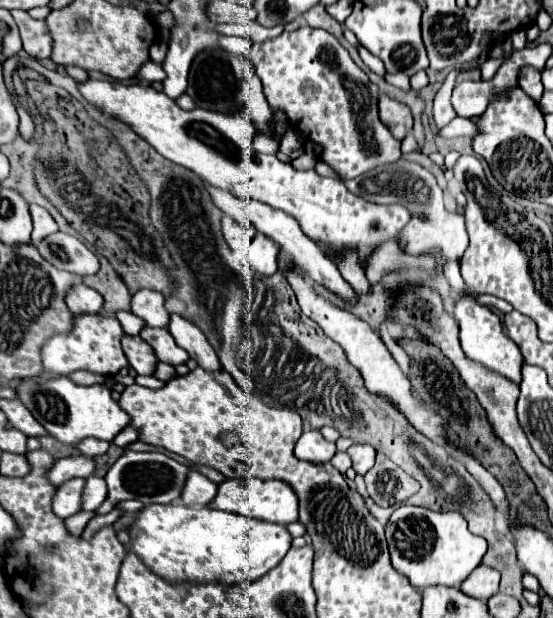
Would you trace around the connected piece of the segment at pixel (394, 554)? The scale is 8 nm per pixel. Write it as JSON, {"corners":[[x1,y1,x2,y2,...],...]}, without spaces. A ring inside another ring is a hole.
{"corners":[[399,506,385,528,393,568,405,574,415,588,459,586,483,560,487,542,467,530,459,512,433,512,419,506]]}

